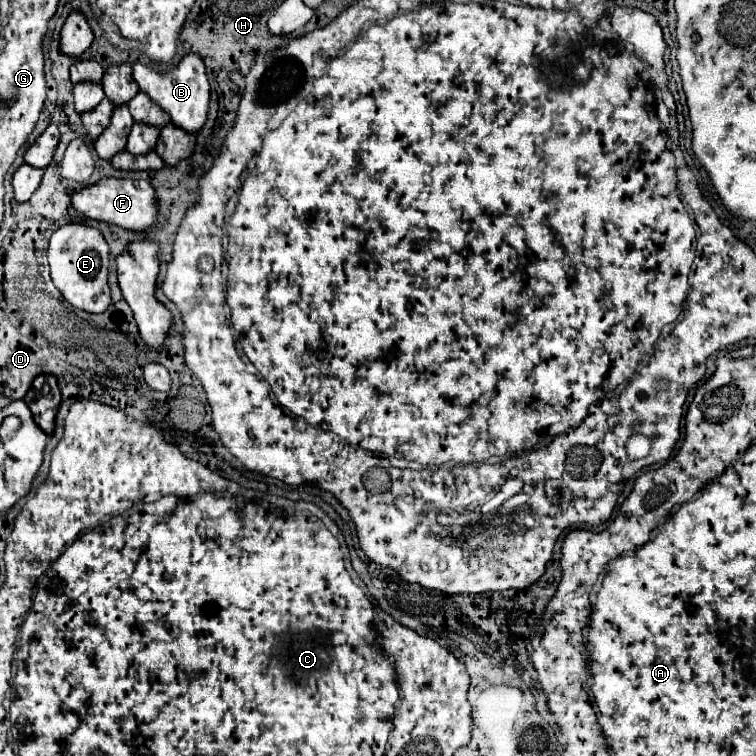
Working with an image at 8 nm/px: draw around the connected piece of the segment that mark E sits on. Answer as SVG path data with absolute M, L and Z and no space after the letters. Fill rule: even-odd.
M68 224L58 228L50 238L48 248L48 262L50 262L50 276L60 294L78 310L90 314L102 314L110 306L110 288L108 288L108 260L110 250L100 234L100 230L84 224Z

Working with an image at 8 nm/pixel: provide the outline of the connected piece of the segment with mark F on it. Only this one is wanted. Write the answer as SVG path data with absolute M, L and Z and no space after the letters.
M100 178L96 184L84 186L80 190L74 190L72 194L72 206L82 212L86 218L104 220L108 224L116 224L134 232L148 230L156 224L156 200L154 200L154 188L148 180L126 180L126 178Z

